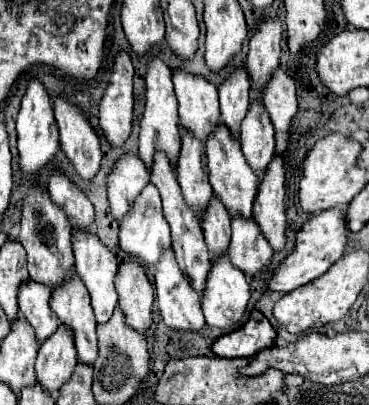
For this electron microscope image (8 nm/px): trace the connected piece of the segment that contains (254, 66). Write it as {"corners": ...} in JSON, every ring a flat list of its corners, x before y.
{"corners":[[266,18,258,32,250,40,250,52,246,60,246,70,250,76,250,98,256,100,262,96,266,84,272,74,280,66,280,40,282,40,282,24,278,20]]}

